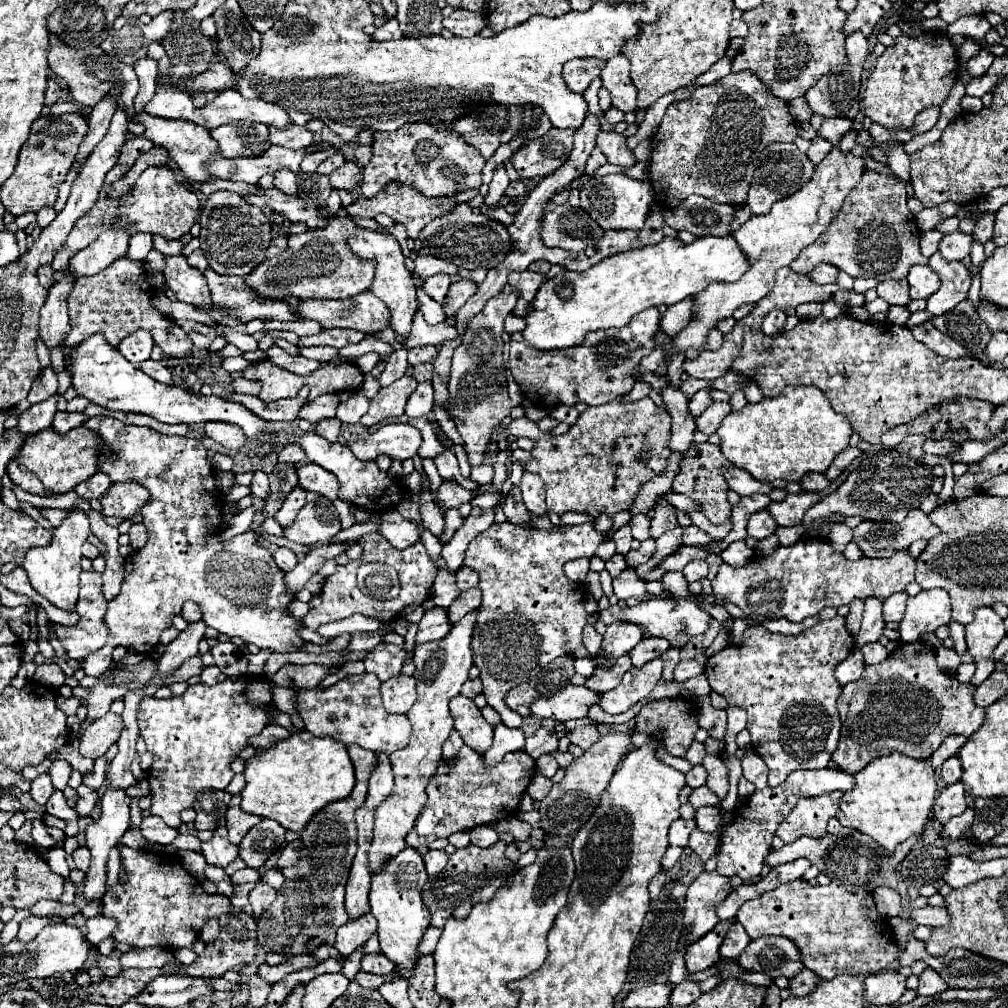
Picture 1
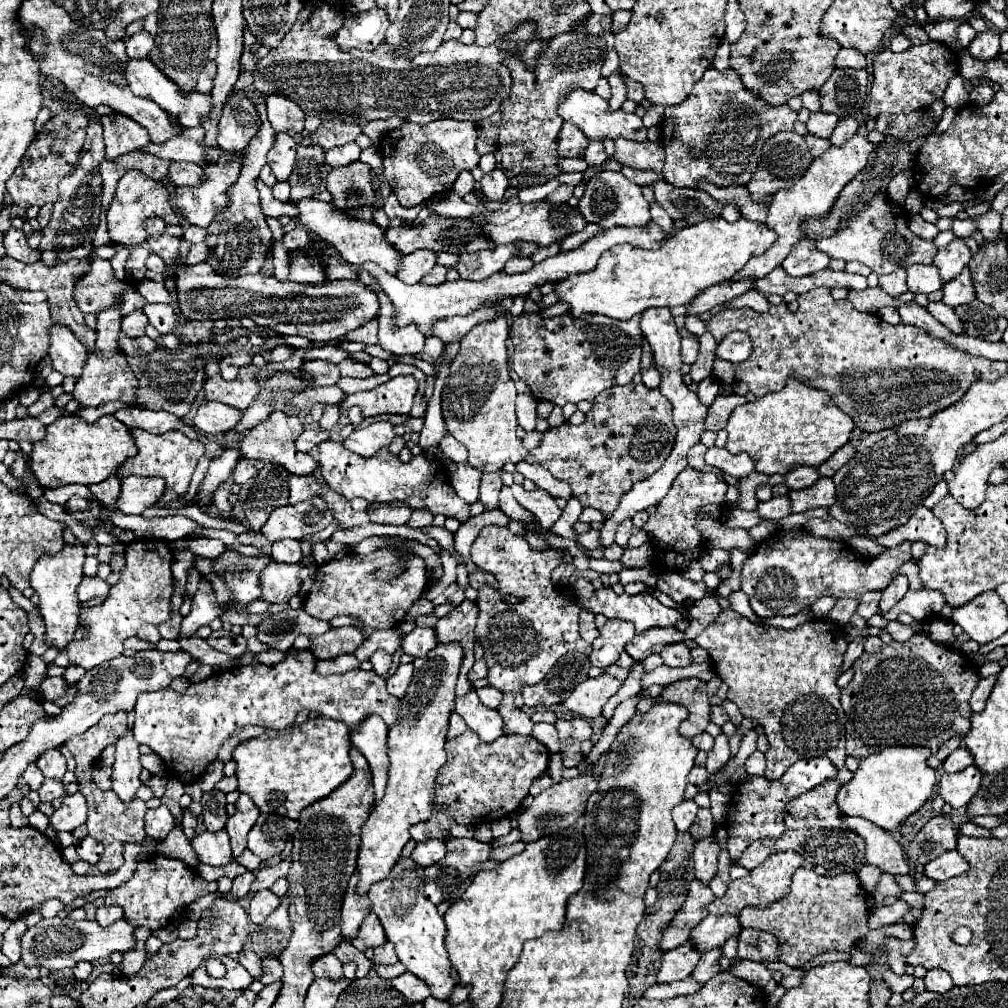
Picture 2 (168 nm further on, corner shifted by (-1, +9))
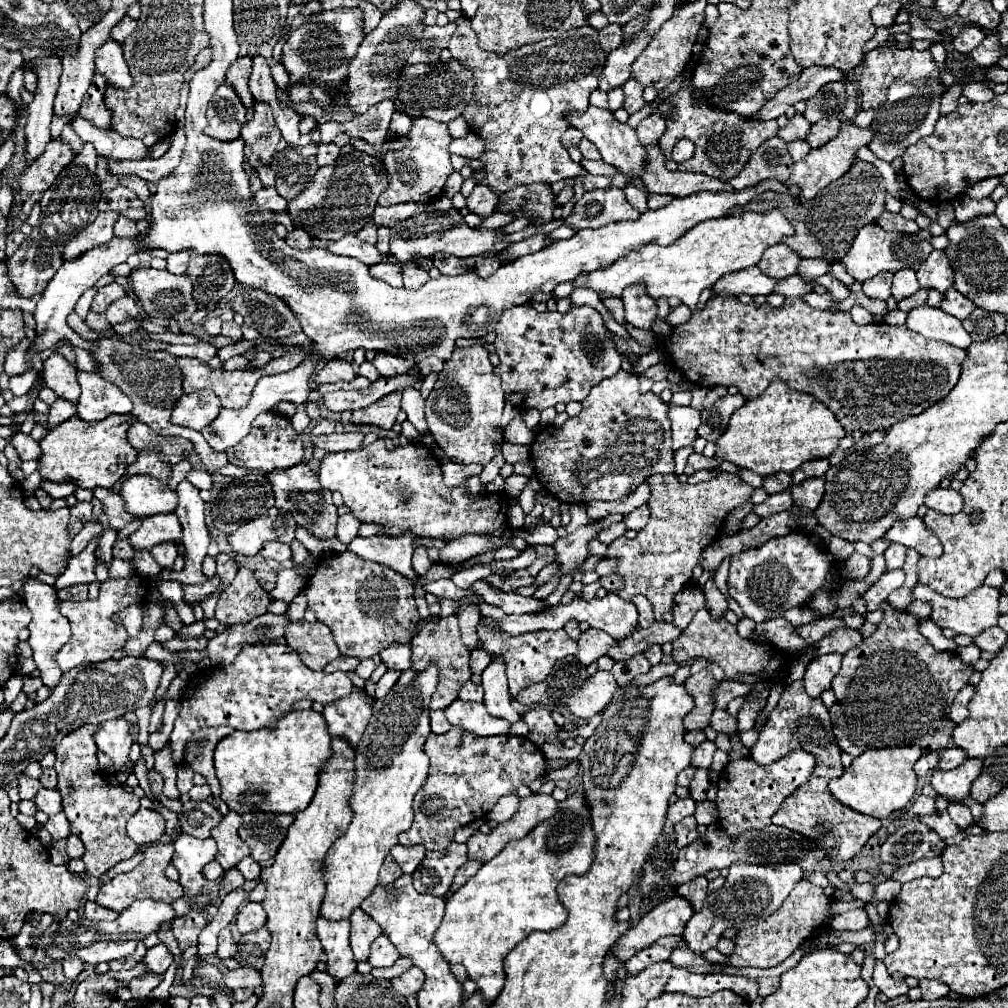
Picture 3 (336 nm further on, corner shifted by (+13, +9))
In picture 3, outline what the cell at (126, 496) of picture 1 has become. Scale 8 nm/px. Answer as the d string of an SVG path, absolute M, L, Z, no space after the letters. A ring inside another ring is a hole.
M135 475L123 483L121 497L129 513L137 517L149 517L157 513L173 513L177 507L177 493L167 487L167 483L149 477Z

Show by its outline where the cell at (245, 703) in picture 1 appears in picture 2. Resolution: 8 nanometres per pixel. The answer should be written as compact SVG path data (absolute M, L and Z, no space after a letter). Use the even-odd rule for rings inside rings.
M297 651L295 655L287 655L279 665L217 671L217 675L205 681L191 683L183 695L170 687L145 691L135 703L135 741L151 747L163 759L167 775L185 785L197 779L217 759L223 741L237 727L261 725L285 729L293 725L295 715L303 709L343 721L349 729L357 729L369 715L379 715L387 727L399 723L401 703L387 693L385 679L375 671L353 669L345 675L321 677L313 667L315 655L311 651Z

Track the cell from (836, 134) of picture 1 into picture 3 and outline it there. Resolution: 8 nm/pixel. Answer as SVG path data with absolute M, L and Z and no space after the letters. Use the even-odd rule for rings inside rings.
M797 113L793 119L789 119L789 123L787 123L783 129L779 129L777 135L779 135L783 141L791 143L791 141L797 141L797 139L805 139L807 133L809 133L809 129L811 129L809 121L805 121L803 115Z

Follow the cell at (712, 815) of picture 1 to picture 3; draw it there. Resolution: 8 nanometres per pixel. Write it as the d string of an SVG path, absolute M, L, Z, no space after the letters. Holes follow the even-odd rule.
M685 817L683 821L675 823L675 843L677 843L677 847L689 845L697 837L699 837L699 833L697 833L697 821L695 821L695 817Z

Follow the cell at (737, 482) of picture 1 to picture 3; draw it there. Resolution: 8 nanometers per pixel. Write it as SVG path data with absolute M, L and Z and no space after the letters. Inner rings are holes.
M691 453L691 455L689 455L689 461L687 461L687 467L685 467L685 473L691 475L691 473L695 473L695 471L699 471L699 469L715 469L719 463L721 463L721 461L717 461L717 457L707 459L707 457L701 455L701 453Z

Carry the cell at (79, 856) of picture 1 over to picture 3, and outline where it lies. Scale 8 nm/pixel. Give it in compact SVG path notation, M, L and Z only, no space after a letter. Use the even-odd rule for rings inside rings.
M69 835L67 837L67 857L69 859L81 859L83 853L85 853L85 847L79 841L79 837L77 835Z

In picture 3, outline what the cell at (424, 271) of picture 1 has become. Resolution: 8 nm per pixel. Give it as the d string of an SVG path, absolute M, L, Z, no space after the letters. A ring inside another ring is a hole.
M377 263L369 267L369 275L375 279L381 279L389 283L391 287L403 287L403 277L401 277L403 265L393 265L393 263Z

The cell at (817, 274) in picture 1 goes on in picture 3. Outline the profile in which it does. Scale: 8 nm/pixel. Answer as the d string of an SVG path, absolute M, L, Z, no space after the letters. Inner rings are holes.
M775 245L769 247L761 261L757 263L757 267L761 269L761 273L769 275L769 277L777 277L777 279L785 279L789 275L797 273L797 265L799 265L801 257L797 253L793 253L787 245Z

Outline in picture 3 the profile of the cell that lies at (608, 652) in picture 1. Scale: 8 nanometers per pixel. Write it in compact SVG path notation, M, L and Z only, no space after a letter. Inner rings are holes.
M591 627L589 631L581 633L581 637L579 637L579 641L577 641L579 649L577 649L575 657L577 657L577 661L581 661L583 665L591 665L591 663L595 663L599 657L607 655L607 651L609 651L615 643L617 643L617 641L615 641L609 633Z

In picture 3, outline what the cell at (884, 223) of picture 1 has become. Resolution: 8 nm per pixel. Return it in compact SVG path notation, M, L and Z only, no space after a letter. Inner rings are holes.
M865 225L865 229L861 229L861 233L855 237L849 253L841 259L841 263L847 267L849 275L857 281L867 281L873 279L877 273L881 271L891 271L897 273L899 269L919 269L921 263L925 263L925 259L931 255L933 247L929 241L917 237L917 235L907 235L907 233L887 233L877 229L877 225Z

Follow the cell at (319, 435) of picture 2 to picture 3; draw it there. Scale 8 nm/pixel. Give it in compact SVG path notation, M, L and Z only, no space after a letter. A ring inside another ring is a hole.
M321 419L321 423L317 423L311 431L311 437L317 437L317 435L331 435L335 431L335 421L329 421L329 419Z

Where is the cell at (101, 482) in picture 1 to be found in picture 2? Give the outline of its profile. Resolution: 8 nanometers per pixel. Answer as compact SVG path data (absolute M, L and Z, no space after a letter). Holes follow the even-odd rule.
M111 475L109 479L105 479L105 481L101 481L101 483L95 483L95 485L91 485L89 489L91 489L91 493L93 493L101 503L105 503L109 509L115 509L113 503L115 503L115 497L119 497L121 481L119 481L119 477L113 477L113 475Z

